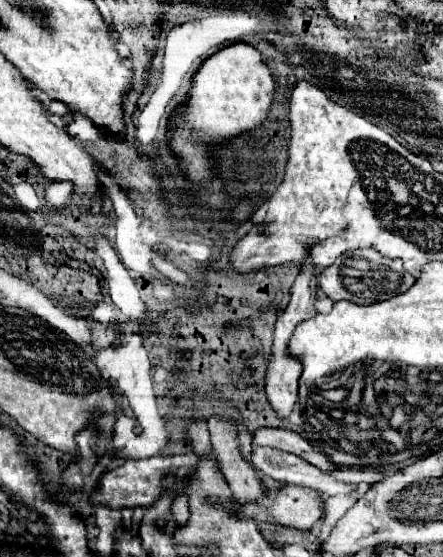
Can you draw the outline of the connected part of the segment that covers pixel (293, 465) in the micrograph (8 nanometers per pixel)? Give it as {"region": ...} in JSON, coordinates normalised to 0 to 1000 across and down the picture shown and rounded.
{"region":[[[578,803],[578,810],[569,813],[569,835],[596,846],[605,856],[650,871],[704,874],[736,889],[804,889],[808,885],[808,871],[758,864],[740,849],[691,831],[682,820],[668,820],[659,813],[646,813],[619,803]]]}

